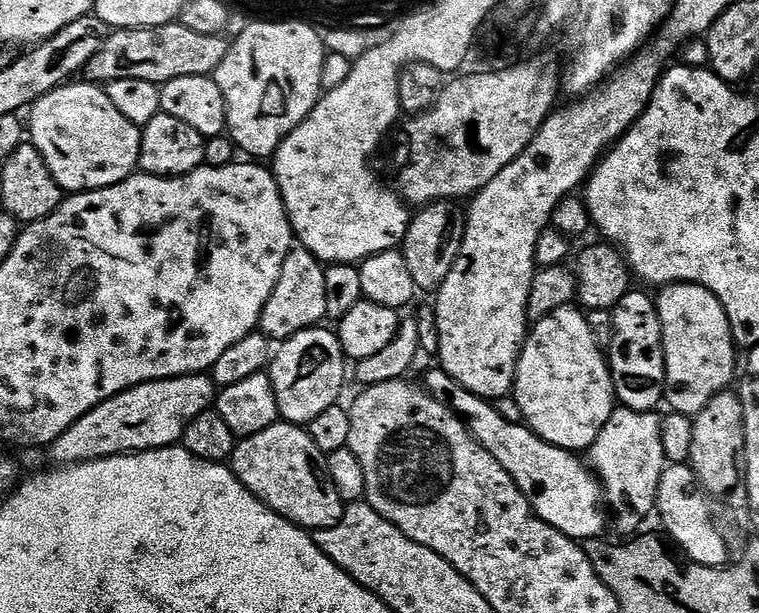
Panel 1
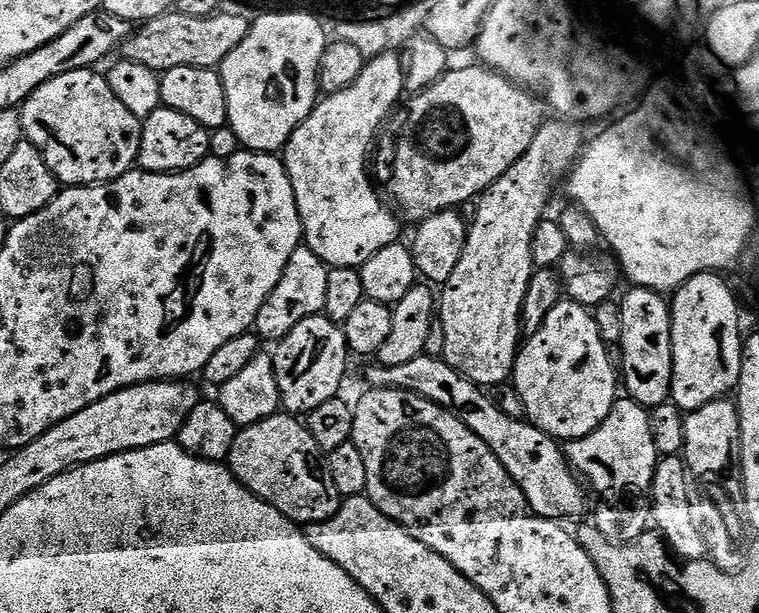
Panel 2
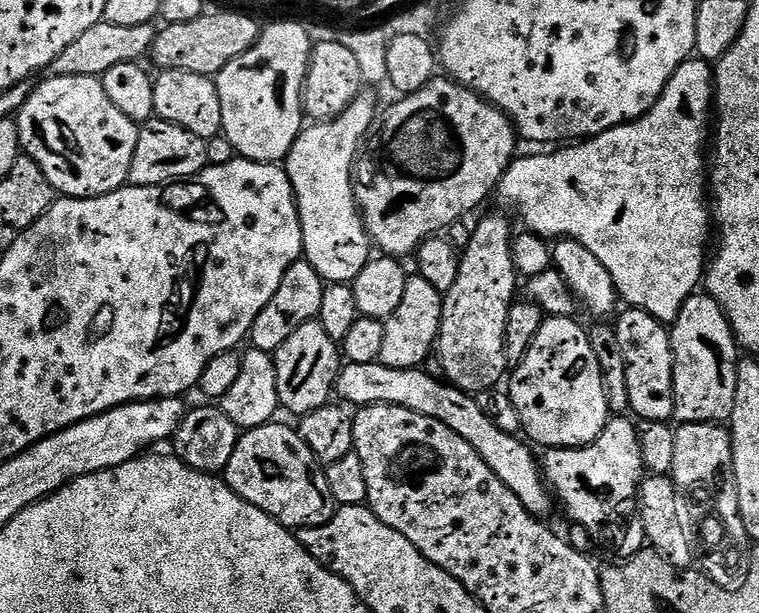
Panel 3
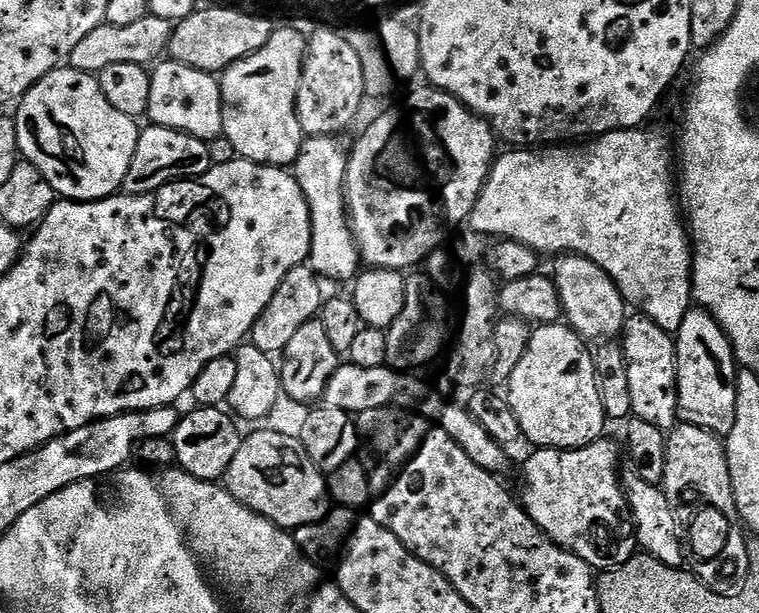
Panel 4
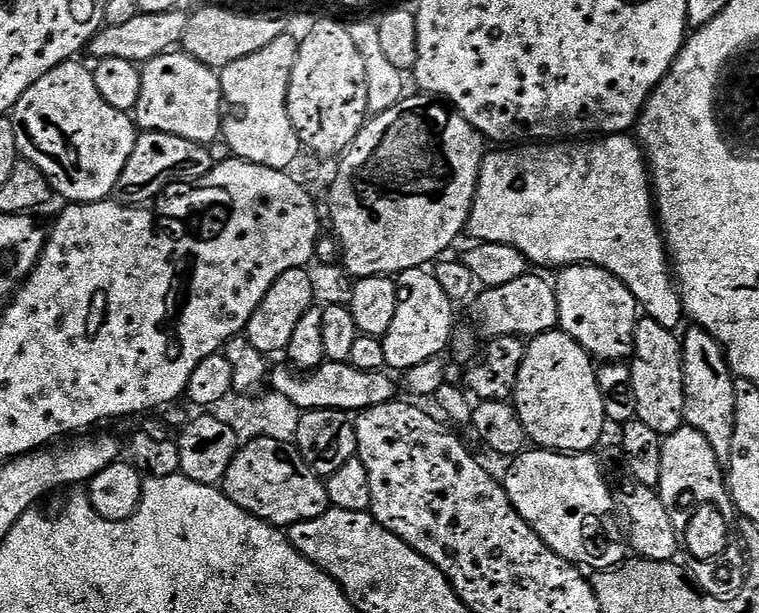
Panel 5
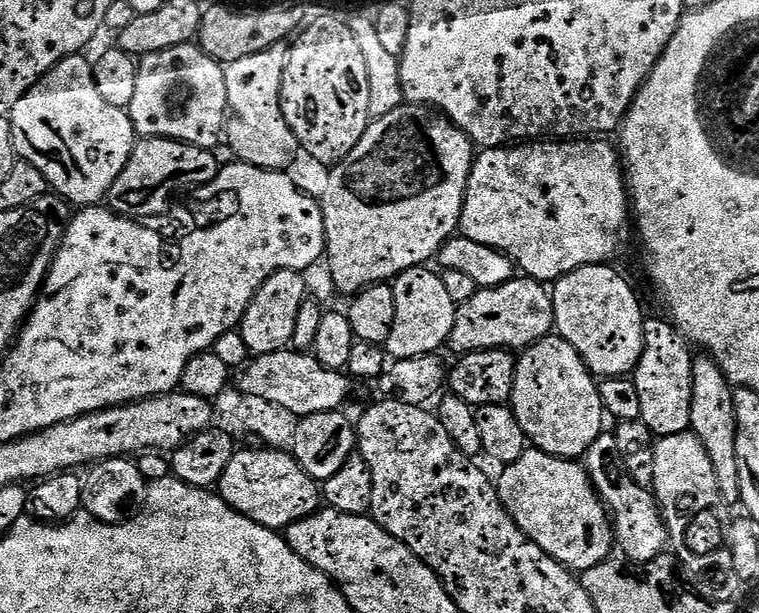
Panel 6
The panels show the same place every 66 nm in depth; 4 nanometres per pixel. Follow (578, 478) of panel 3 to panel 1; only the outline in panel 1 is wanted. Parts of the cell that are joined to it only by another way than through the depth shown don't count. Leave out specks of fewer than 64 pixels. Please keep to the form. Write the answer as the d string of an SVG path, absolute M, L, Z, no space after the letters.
M617 407L610 414L606 426L602 426L590 449L591 467L600 481L611 515L612 512L616 515L616 528L624 538L631 537L637 531L635 528L648 515L653 515L656 507L658 482L666 467L662 450L661 417L656 415L655 411L636 412L633 408Z

